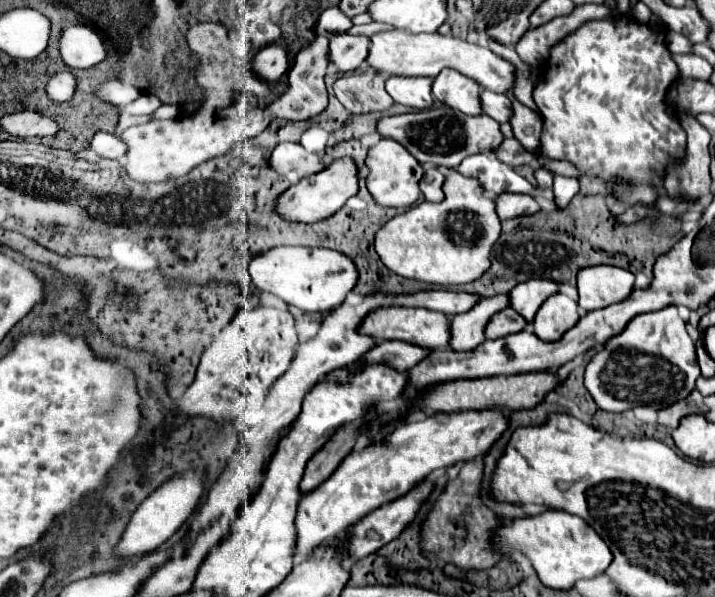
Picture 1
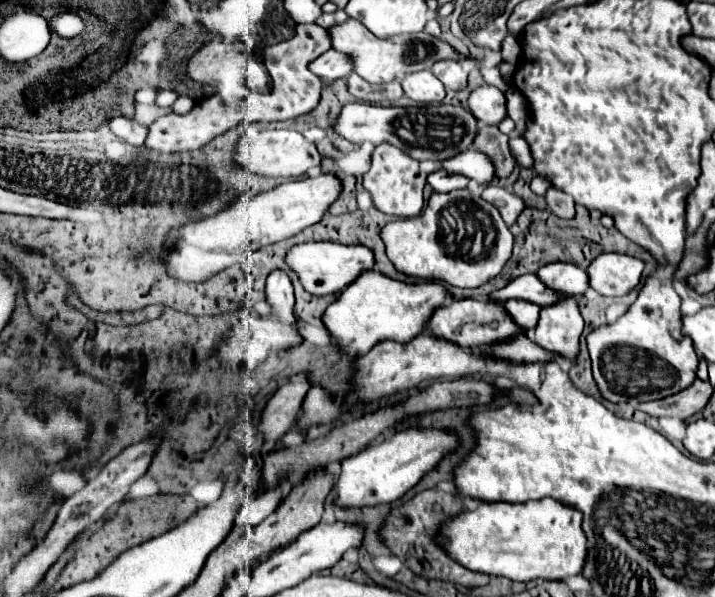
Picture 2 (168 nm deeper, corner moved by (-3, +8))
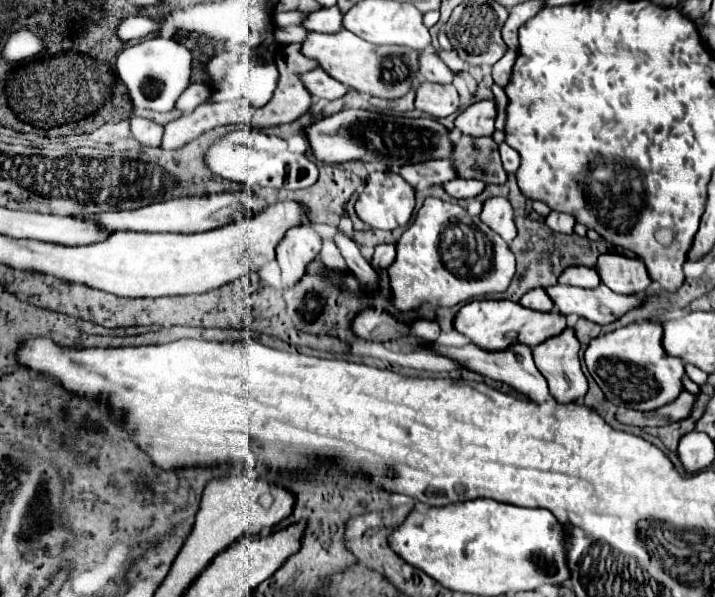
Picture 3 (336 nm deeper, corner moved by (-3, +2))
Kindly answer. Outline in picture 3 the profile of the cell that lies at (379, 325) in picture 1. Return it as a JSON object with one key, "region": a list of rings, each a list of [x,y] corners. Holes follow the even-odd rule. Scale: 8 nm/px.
{"region":[[[470,301],[460,309],[454,327],[458,333],[466,335],[472,343],[486,351],[502,351],[510,347],[510,343],[526,343],[528,347],[540,345],[542,341],[560,335],[568,327],[568,321],[558,311],[530,311],[514,301]]]}

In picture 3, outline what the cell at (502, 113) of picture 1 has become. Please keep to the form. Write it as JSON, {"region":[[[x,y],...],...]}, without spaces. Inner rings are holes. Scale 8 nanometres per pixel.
{"region":[[[476,101],[456,117],[454,125],[464,135],[484,137],[494,133],[494,117],[496,117],[494,101]]]}

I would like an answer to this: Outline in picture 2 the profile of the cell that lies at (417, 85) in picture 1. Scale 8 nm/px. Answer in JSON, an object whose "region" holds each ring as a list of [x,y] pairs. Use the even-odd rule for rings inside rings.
{"region":[[[418,71],[410,73],[410,77],[402,77],[402,89],[406,97],[420,103],[440,103],[446,95],[444,85],[430,71]]]}

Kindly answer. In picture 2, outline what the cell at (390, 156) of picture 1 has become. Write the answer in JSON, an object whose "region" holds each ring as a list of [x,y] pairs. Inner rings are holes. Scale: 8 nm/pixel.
{"region":[[[378,145],[372,153],[372,165],[364,175],[364,187],[372,193],[374,205],[388,215],[396,217],[414,217],[422,209],[422,189],[426,185],[426,175],[420,173],[418,161],[410,155],[402,153],[402,149],[394,149],[394,145]]]}

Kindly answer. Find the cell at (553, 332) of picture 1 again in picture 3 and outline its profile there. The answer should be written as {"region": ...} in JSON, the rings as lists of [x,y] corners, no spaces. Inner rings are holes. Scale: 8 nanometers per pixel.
{"region":[[[566,329],[562,335],[558,337],[552,337],[544,343],[540,343],[538,347],[532,349],[534,353],[534,363],[538,367],[538,371],[544,375],[544,379],[548,381],[548,389],[552,393],[552,397],[558,401],[558,403],[578,403],[584,399],[586,391],[588,391],[588,381],[580,369],[580,357],[578,357],[578,351],[580,351],[580,343],[574,335],[572,329]]]}

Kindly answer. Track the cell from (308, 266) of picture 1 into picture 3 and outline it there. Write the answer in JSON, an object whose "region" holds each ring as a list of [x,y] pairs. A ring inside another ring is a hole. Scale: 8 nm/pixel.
{"region":[[[378,245],[376,253],[372,257],[372,267],[386,269],[392,265],[394,259],[396,259],[396,247],[394,245]]]}

